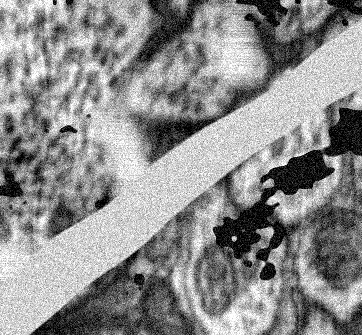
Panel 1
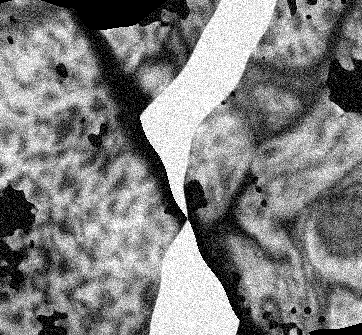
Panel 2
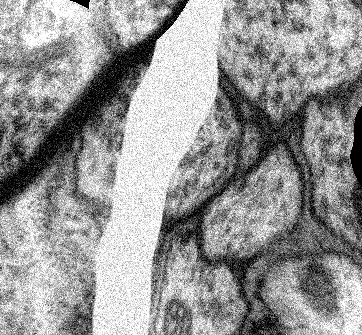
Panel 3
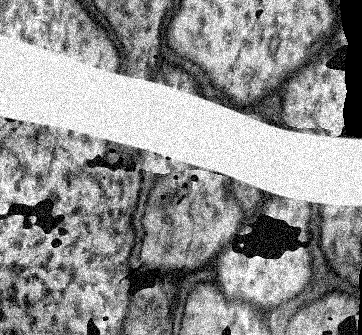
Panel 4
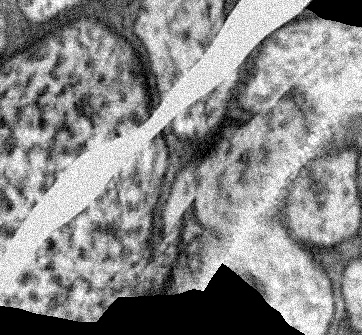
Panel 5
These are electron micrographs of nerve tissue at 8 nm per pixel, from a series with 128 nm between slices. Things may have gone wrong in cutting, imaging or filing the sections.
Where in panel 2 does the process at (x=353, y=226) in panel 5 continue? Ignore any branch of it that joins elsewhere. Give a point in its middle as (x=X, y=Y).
(x=312, y=160)

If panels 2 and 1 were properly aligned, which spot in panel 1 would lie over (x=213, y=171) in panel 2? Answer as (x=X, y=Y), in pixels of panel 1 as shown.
(x=203, y=91)

